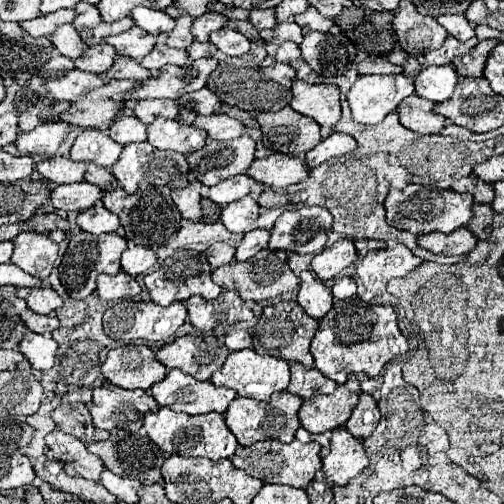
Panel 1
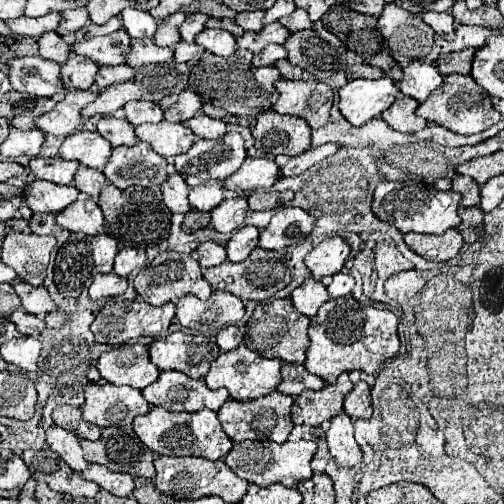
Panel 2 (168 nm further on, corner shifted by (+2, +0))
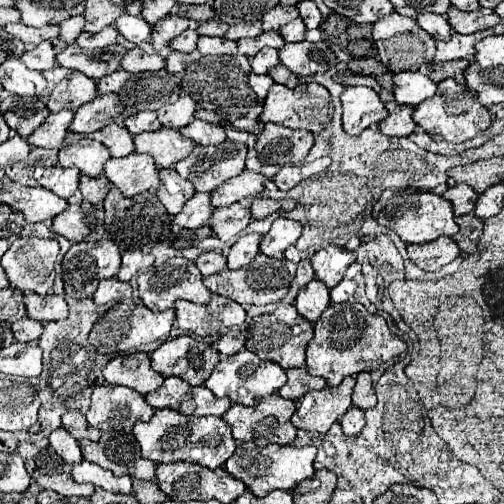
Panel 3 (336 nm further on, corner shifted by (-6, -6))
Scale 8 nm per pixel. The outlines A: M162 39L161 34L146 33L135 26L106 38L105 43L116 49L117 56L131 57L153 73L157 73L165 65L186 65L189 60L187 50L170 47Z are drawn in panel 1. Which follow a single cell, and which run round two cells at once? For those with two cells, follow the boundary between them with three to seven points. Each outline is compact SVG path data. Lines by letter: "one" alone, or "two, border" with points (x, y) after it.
A: two, border (162, 40), (150, 50), (141, 61)

